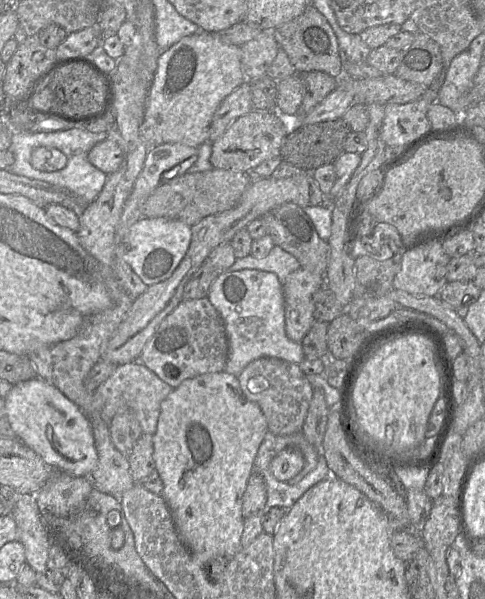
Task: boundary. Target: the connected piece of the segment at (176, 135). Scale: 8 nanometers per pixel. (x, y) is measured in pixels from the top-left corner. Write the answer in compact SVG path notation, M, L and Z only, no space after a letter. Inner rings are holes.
M200 31L162 50L144 118L153 131L155 145L181 143L198 148L208 141L215 111L245 80L241 48L222 41L218 32Z

